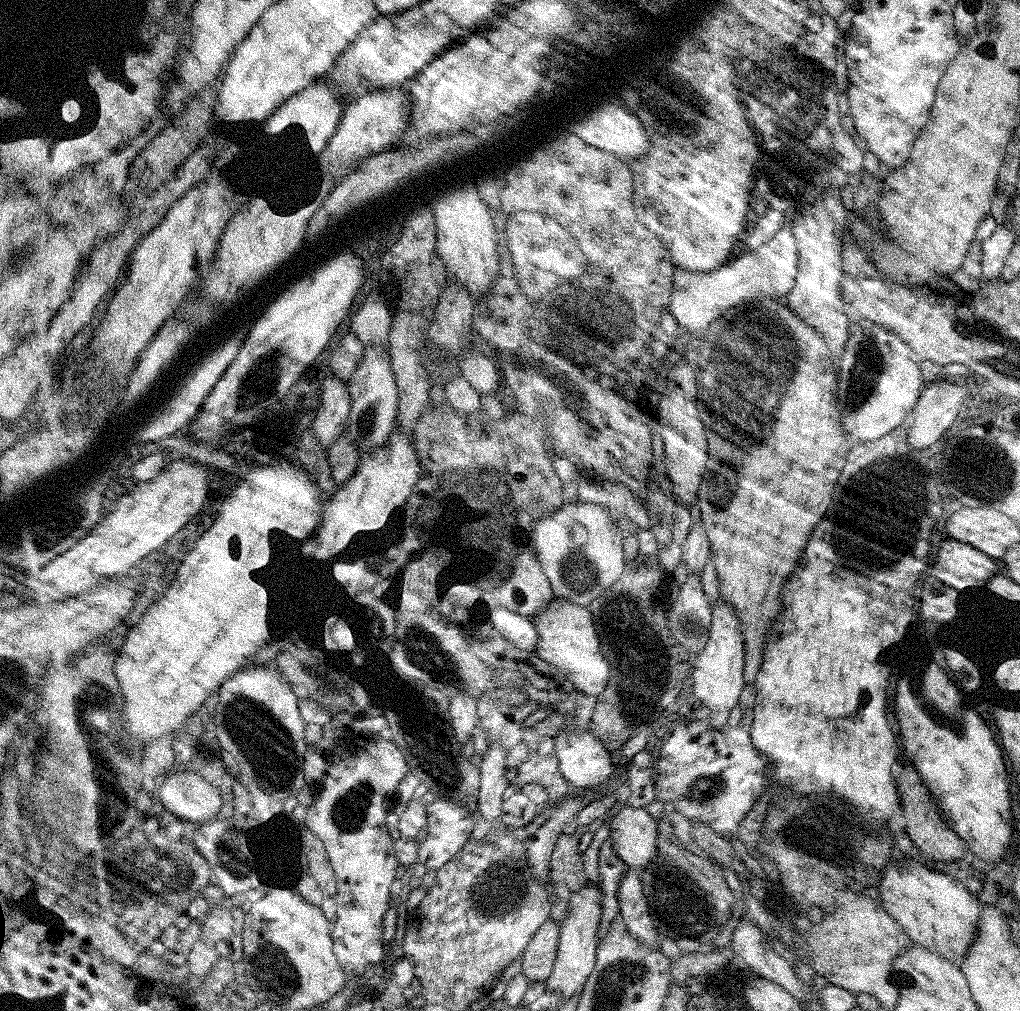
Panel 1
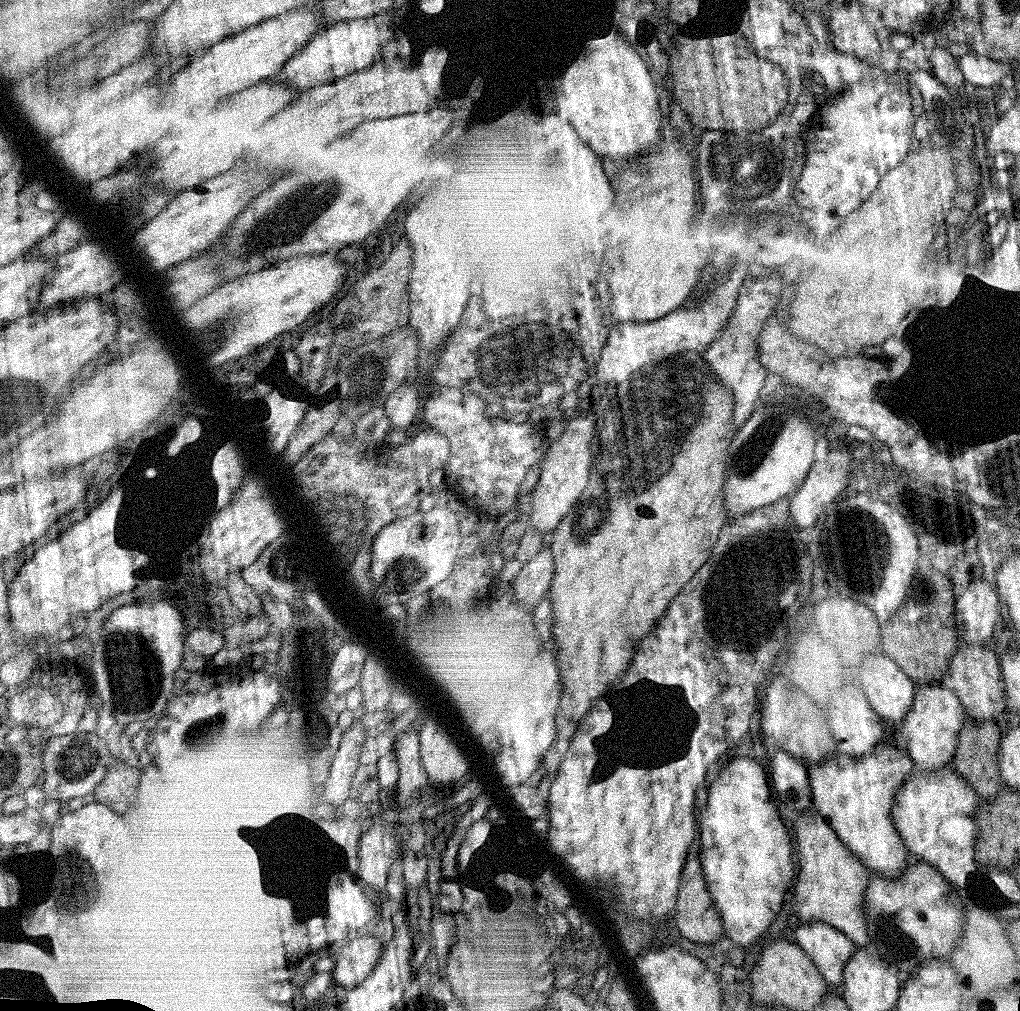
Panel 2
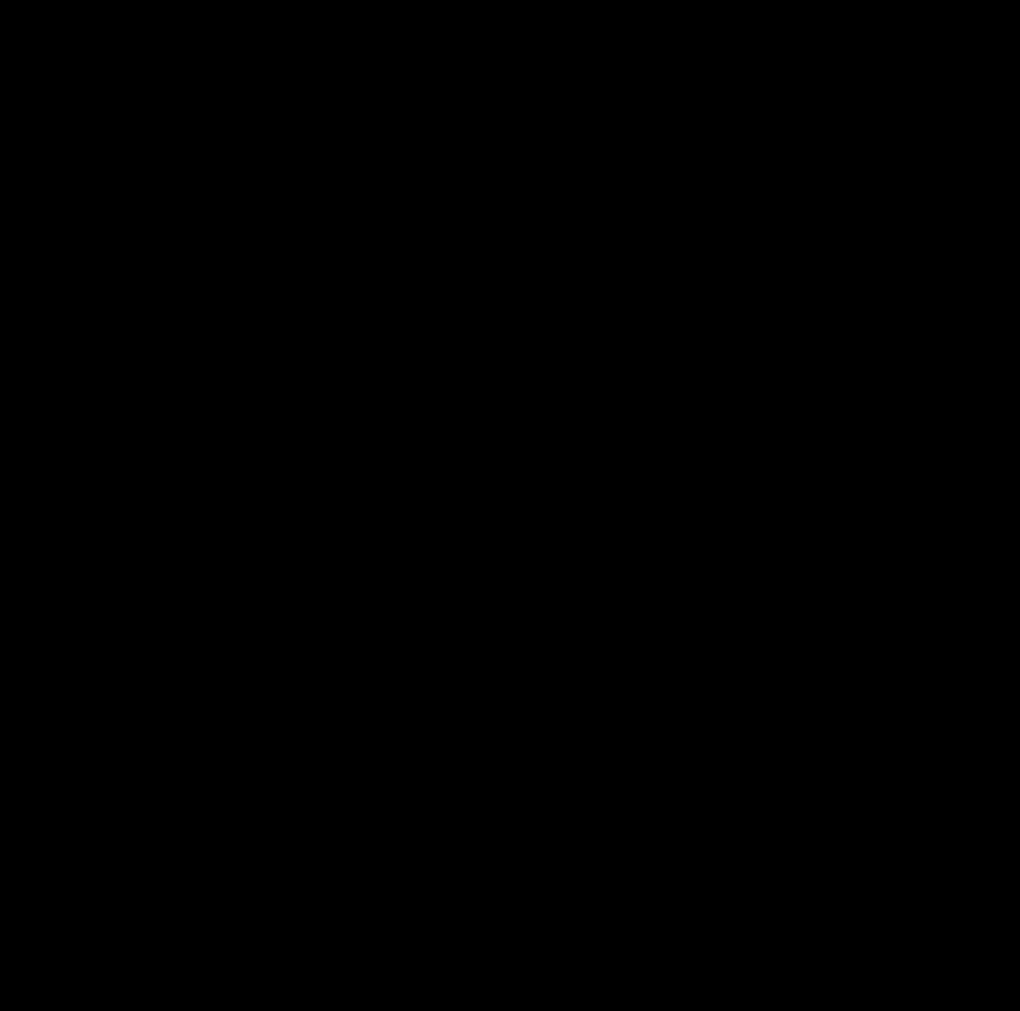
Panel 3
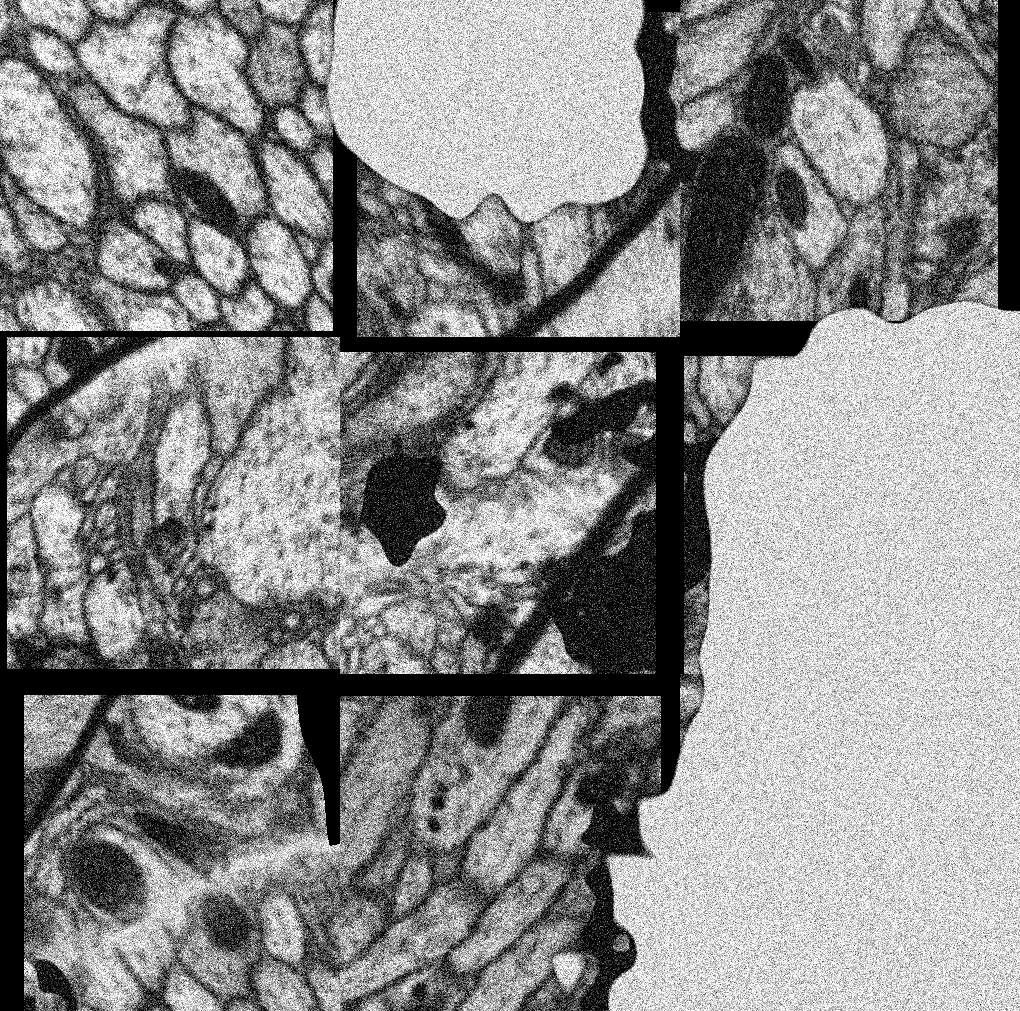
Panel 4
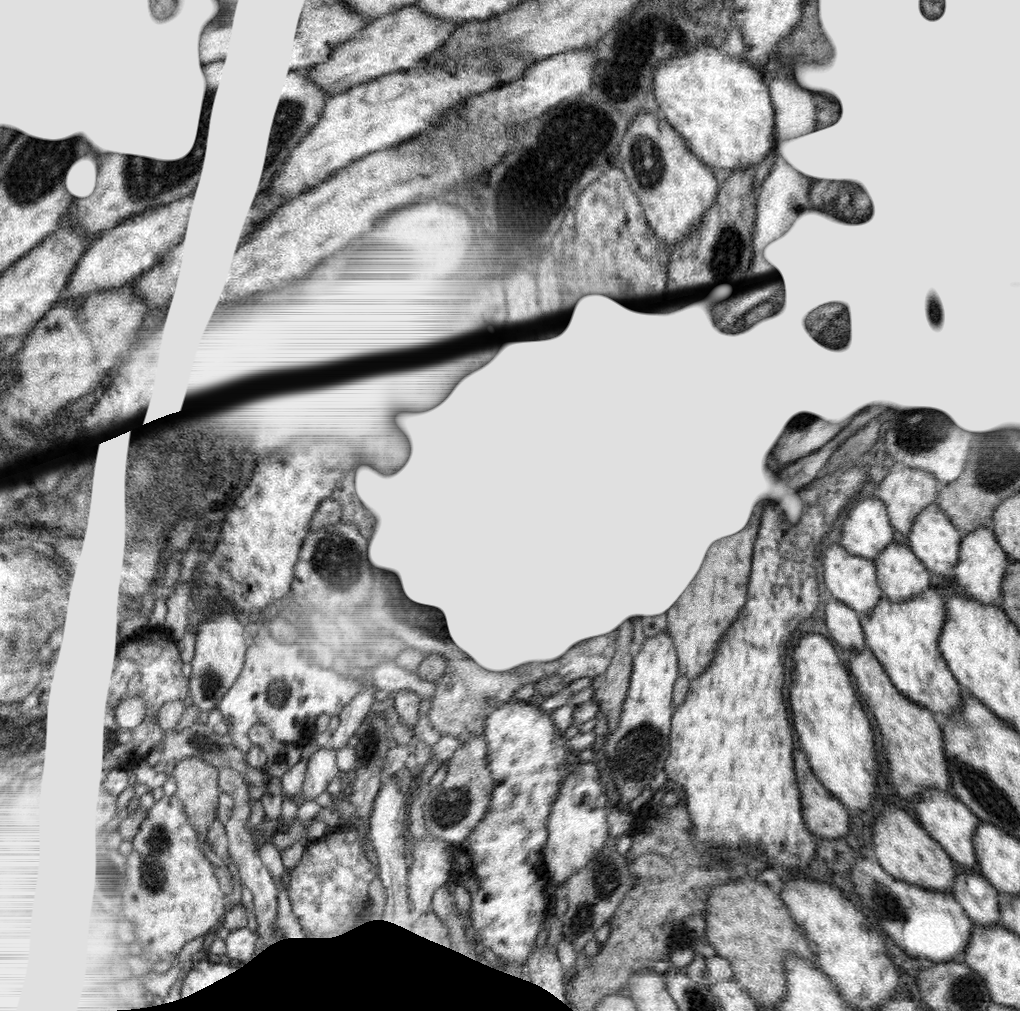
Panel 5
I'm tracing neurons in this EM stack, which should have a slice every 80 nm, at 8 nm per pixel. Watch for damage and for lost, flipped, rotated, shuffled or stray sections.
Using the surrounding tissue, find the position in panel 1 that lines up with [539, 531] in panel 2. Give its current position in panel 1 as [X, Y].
[683, 519]

